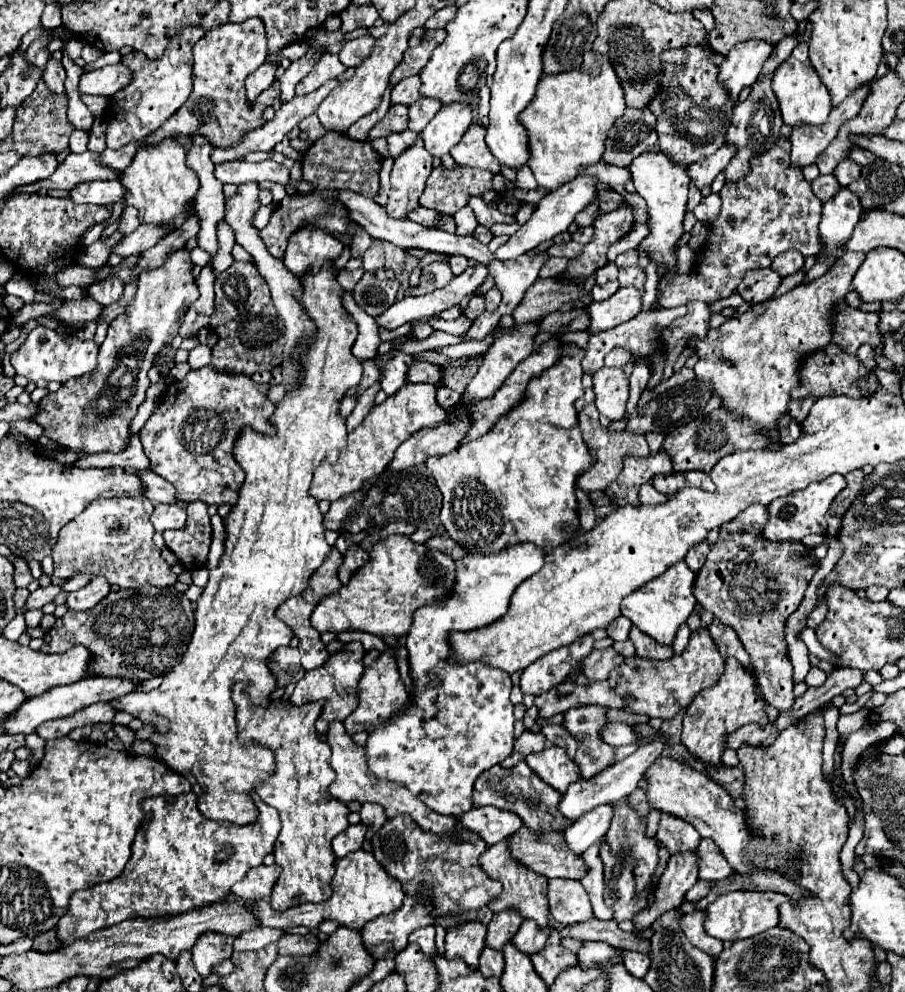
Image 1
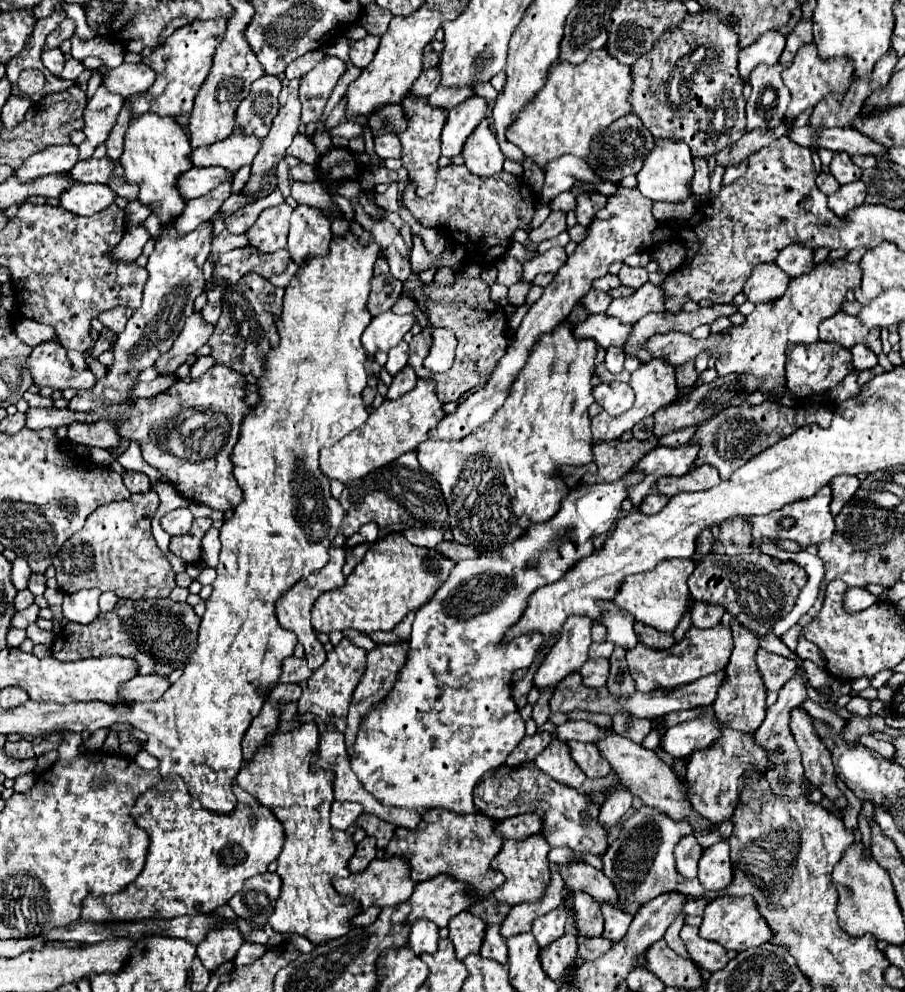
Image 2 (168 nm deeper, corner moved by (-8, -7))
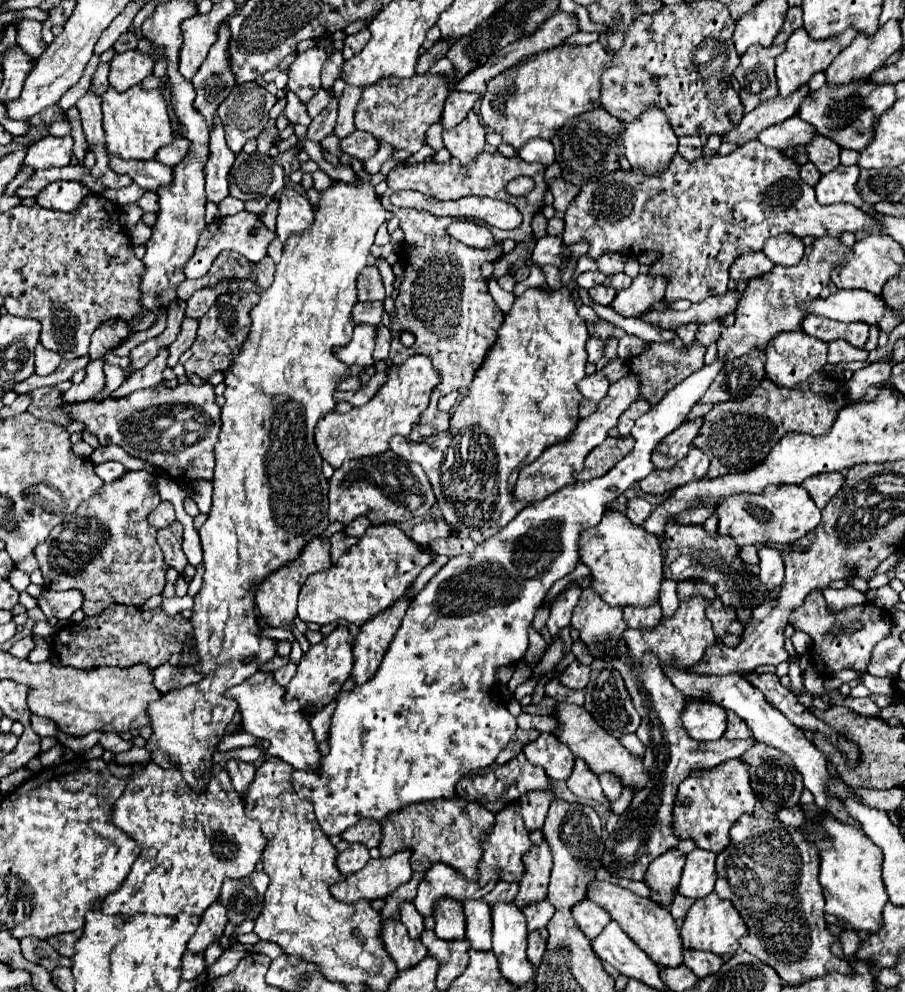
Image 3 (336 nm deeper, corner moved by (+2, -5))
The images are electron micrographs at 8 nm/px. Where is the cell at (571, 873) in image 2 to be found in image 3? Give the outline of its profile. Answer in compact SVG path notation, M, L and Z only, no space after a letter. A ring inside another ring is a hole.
M596 882L590 886L588 890L588 898L596 904L600 904L602 908L606 908L612 918L620 924L620 928L624 928L624 932L662 968L676 968L680 964L684 964L682 960L682 950L684 950L684 944L680 940L680 934L678 934L678 928L674 924L674 918L672 914L658 906L656 902L652 902L650 898L642 898L642 896L636 896L634 892L630 890L624 890L620 886L614 886L614 884L608 884L608 882Z

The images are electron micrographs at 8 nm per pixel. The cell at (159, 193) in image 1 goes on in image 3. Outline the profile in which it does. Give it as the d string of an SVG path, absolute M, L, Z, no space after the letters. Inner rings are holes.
M140 84L126 92L116 92L112 86L100 96L104 112L104 136L108 152L122 160L154 160L158 148L172 142L172 126L166 112L162 90L146 90Z

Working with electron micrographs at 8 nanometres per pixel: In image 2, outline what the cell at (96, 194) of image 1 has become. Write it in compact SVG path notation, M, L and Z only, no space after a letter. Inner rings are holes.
M74 184L60 196L60 206L80 216L92 216L106 210L114 200L116 194L106 184Z

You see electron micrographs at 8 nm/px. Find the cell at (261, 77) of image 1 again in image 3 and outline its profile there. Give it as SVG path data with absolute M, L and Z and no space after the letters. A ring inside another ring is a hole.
M256 82L232 88L228 98L220 104L218 116L222 118L226 130L226 144L234 154L242 150L246 140L256 138L264 130L268 112L274 104L274 94Z

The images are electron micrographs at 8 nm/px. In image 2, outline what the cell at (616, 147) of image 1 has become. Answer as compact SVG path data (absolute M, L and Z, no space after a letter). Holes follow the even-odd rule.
M628 114L620 120L616 120L614 124L610 124L604 132L600 132L594 138L592 152L588 156L588 164L604 180L618 184L624 176L638 174L638 170L642 168L642 162L646 160L646 154L650 154L650 150L654 150L654 136L650 134L650 130L646 130L646 126L642 126L642 122L636 114Z

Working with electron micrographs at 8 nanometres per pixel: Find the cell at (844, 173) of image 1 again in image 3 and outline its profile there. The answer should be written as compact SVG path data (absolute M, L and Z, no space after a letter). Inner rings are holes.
M818 136L812 144L808 144L806 156L822 174L826 174L840 164L840 146L824 136Z

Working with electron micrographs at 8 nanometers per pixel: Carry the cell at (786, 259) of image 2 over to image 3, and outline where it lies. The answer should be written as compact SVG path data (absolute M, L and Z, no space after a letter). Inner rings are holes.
M784 234L784 236L774 236L772 240L768 240L764 244L762 250L774 264L782 264L782 266L794 266L802 260L804 254L804 244L800 238L792 236L792 234Z

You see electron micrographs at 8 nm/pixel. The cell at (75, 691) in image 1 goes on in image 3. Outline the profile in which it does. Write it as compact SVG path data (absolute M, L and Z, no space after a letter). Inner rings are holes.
M170 662L154 668L154 684L162 694L168 694L176 688L184 688L202 680L202 674L194 666L172 666Z

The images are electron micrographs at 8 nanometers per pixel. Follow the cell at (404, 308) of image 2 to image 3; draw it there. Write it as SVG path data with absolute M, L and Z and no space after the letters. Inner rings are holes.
M358 302L358 304L352 308L352 322L354 322L356 326L358 326L358 324L378 326L382 314L384 314L382 302Z

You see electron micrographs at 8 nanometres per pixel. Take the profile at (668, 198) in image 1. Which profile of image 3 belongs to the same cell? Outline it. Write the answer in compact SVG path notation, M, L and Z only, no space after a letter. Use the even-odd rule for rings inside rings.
M648 108L646 112L642 112L640 118L622 122L622 124L624 124L624 128L622 128L620 140L624 144L628 162L634 168L640 168L644 174L650 174L650 176L664 170L678 150L678 138L672 132L672 126L668 124L668 118L664 116L664 112L660 112L658 108Z

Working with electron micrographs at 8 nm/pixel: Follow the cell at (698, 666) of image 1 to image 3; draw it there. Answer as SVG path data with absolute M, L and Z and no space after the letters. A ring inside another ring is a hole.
M690 598L690 600L684 600L680 602L680 608L676 610L674 616L670 618L662 618L658 628L652 628L652 630L632 630L632 628L626 628L622 638L626 640L630 652L634 654L634 658L642 658L644 652L654 652L658 658L660 658L660 664L666 666L666 664L672 664L672 666L684 666L684 668L690 668L694 664L700 662L700 658L704 656L704 650L706 646L714 644L716 642L716 634L712 632L712 624L710 620L706 618L704 610L708 608L708 600L706 598Z

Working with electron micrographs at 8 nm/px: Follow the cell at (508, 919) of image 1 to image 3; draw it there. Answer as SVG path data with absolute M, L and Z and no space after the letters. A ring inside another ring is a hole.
M546 840L542 844L534 844L524 854L524 866L526 866L526 872L520 880L520 892L514 900L518 908L524 908L526 904L546 898L548 878L552 870L552 852Z

